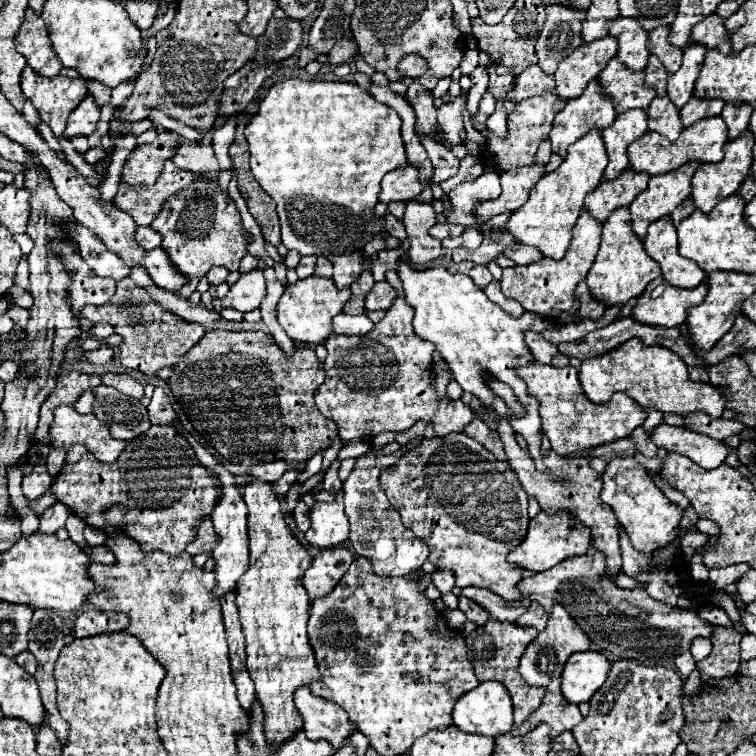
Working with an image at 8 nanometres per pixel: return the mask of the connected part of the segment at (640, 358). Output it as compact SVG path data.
M631 339L601 357L585 359L579 371L579 381L585 395L593 403L607 403L613 393L623 391L641 407L657 409L663 413L687 415L693 411L701 411L717 419L725 411L725 397L719 393L719 389L707 383L691 381L687 365L681 361L679 355L659 345L647 347L639 339Z

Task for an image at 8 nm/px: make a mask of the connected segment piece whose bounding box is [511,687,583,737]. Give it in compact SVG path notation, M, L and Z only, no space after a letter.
M547 687L547 693L543 697L541 707L521 727L513 727L511 731L513 731L513 735L527 735L539 723L547 723L547 725L555 727L555 731L551 731L551 735L557 737L563 731L573 731L573 727L581 719L583 719L583 715L581 715L579 707L575 703L569 703L561 695L561 689Z

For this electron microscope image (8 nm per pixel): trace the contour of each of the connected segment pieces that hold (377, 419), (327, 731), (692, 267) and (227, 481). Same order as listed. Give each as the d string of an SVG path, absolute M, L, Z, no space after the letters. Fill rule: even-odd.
M395 270L386 272L386 281L396 290L398 296L395 303L387 309L385 317L371 329L367 335L335 335L327 337L325 347L329 351L325 359L325 383L315 393L315 403L319 411L337 423L339 437L343 441L351 441L355 437L367 437L373 439L375 435L383 431L405 431L415 421L433 423L435 437L445 437L451 433L463 433L465 427L473 419L473 411L469 405L465 405L461 399L451 399L449 395L439 397L437 391L431 387L431 353L435 351L435 345L429 341L423 341L413 331L413 309L404 300L402 283Z
M307 687L297 689L295 705L303 715L303 731L311 741L325 739L339 749L339 745L343 745L343 741L357 729L343 709L331 701L315 697Z
M669 217L657 219L649 225L643 245L647 255L659 263L667 283L683 289L693 289L703 283L703 269L699 269L695 261L687 261L677 253L677 231Z
M175 423L175 429L177 429L179 433L183 433L183 437L187 437L187 441L189 441L191 447L195 449L195 455L197 455L197 459L201 461L201 465L203 465L205 469L213 471L213 473L219 477L219 481L221 481L221 491L223 491L223 495L221 495L221 499L219 499L219 503L215 505L213 515L211 515L211 521L213 521L215 531L217 531L217 535L219 535L219 543L217 543L217 547L213 549L213 559L215 559L215 569L213 569L213 571L215 571L215 575L217 575L217 585L215 585L213 593L215 593L217 599L221 599L221 597L225 597L227 593L231 593L231 591L237 589L239 577L247 571L247 505L243 503L243 497L239 495L239 489L235 487L235 479L233 479L233 475L227 471L227 467L221 465L211 453L207 453L189 433L185 433L179 423Z

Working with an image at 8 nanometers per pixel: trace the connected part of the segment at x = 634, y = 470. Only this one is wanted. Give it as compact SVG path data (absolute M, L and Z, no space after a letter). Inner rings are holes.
M615 457L609 461L603 473L603 489L601 499L613 509L615 517L627 531L631 545L637 551L657 551L665 545L671 545L679 537L679 523L683 517L683 509L671 503L663 491L653 483L647 471L633 459L633 457Z

